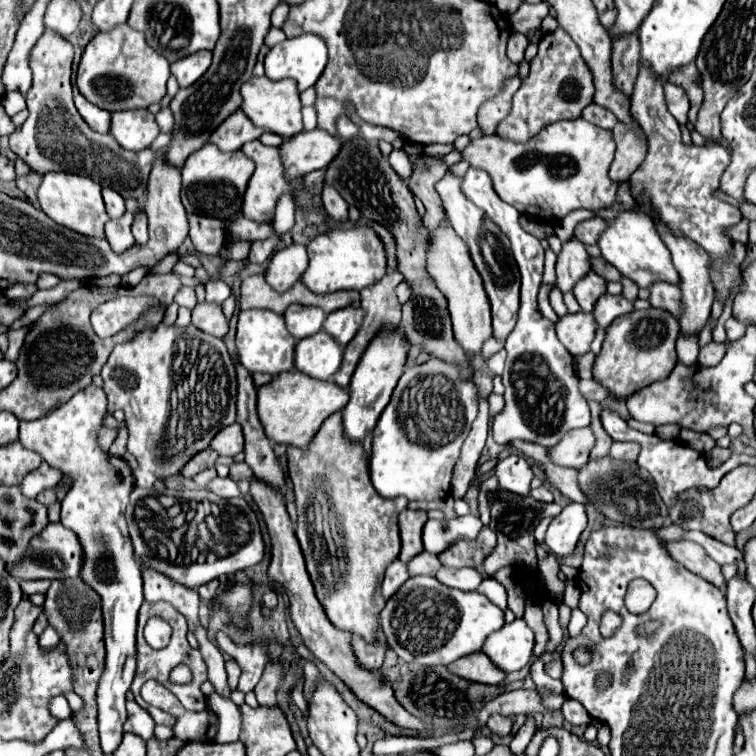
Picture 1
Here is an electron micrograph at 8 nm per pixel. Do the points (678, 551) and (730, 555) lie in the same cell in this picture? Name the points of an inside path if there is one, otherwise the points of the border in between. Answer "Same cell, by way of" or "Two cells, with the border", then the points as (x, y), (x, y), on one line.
Two cells, with the border (683, 541), (691, 541), (700, 544), (705, 549), (706, 555), (709, 555), (710, 559), (713, 559), (721, 567)

